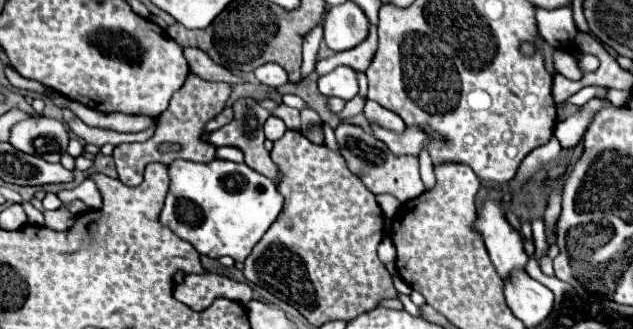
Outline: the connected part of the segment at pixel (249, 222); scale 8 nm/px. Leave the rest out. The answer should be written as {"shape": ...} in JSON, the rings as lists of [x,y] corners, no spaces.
{"shape":[[[175,159],[169,165],[169,177],[169,191],[159,215],[161,225],[211,259],[229,255],[235,261],[245,261],[283,207],[283,197],[277,193],[275,183],[245,163],[215,159],[205,165]]]}

